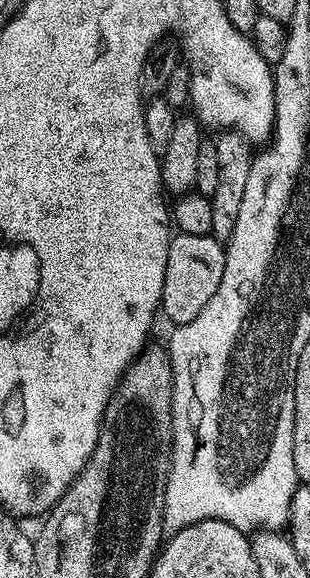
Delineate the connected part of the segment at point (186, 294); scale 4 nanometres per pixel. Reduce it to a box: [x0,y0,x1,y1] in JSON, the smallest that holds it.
[159,232,225,325]

